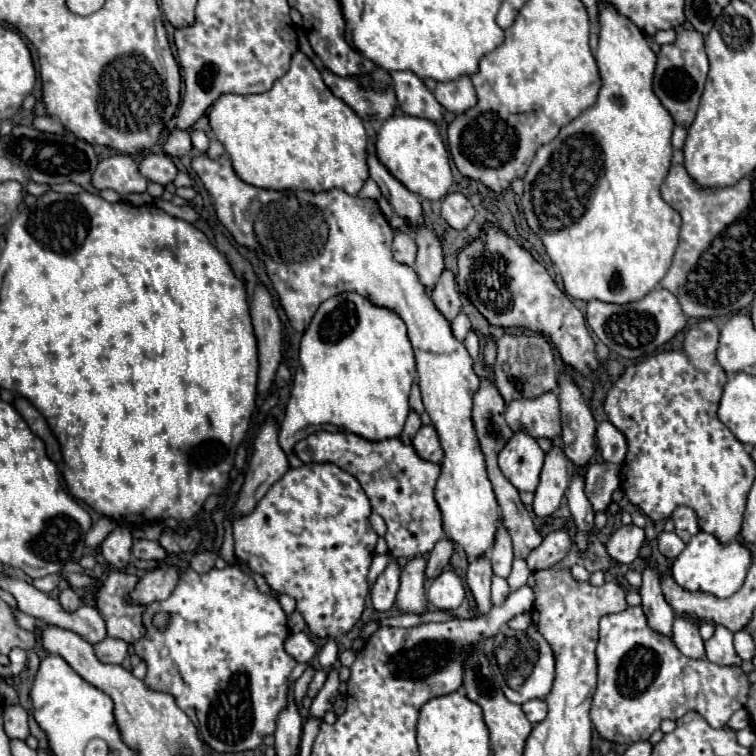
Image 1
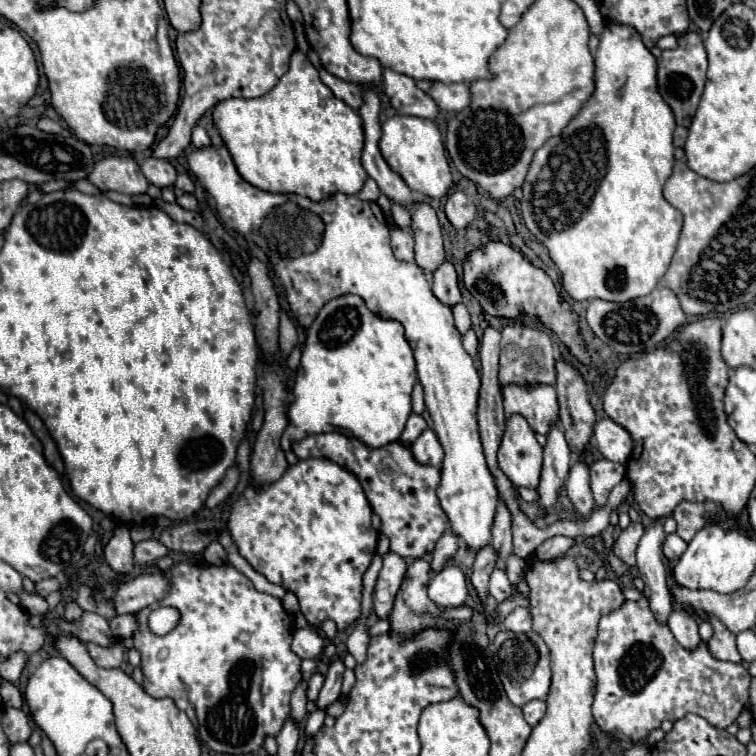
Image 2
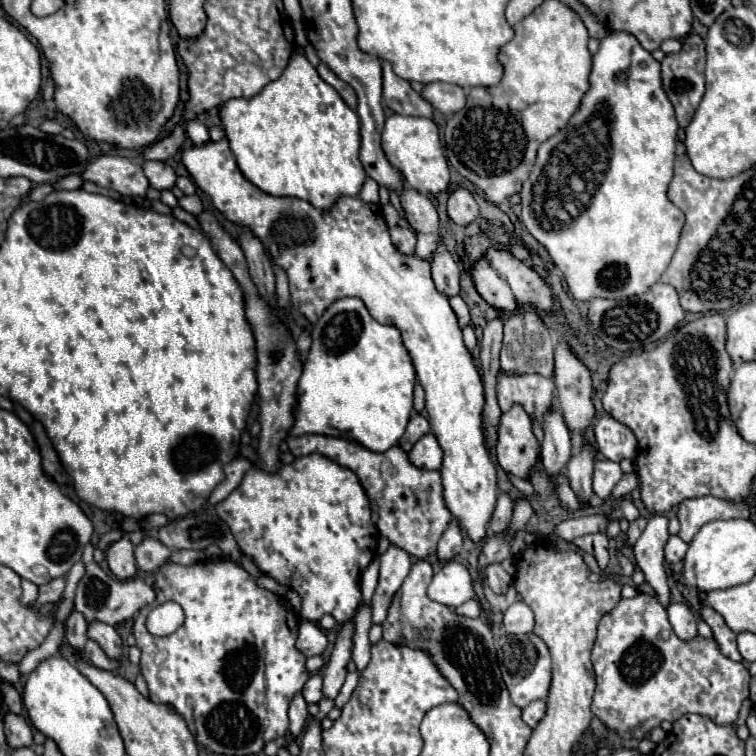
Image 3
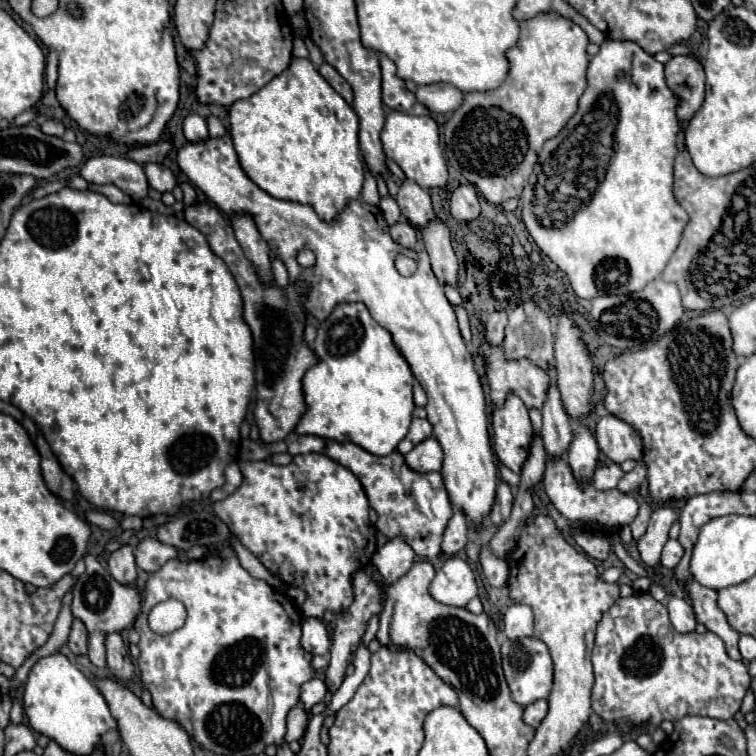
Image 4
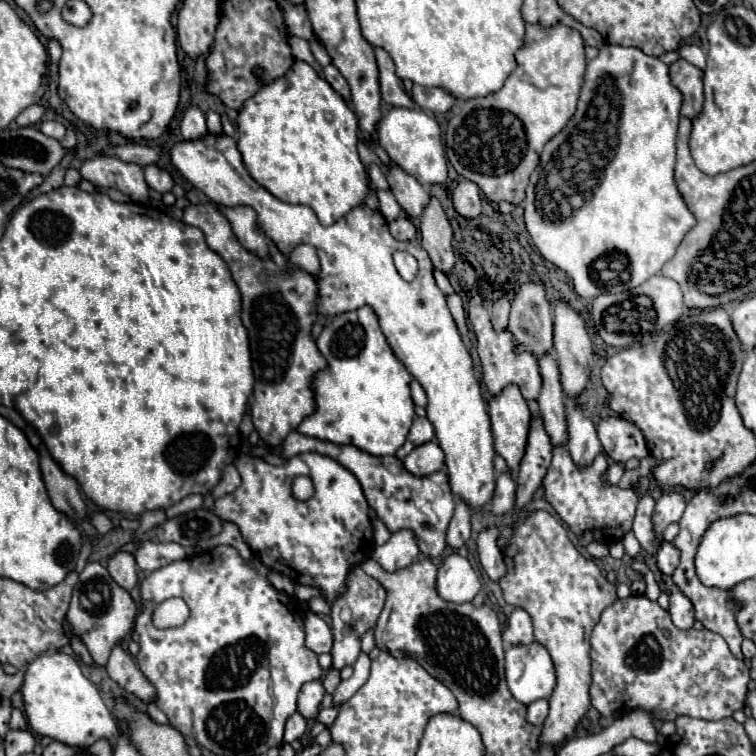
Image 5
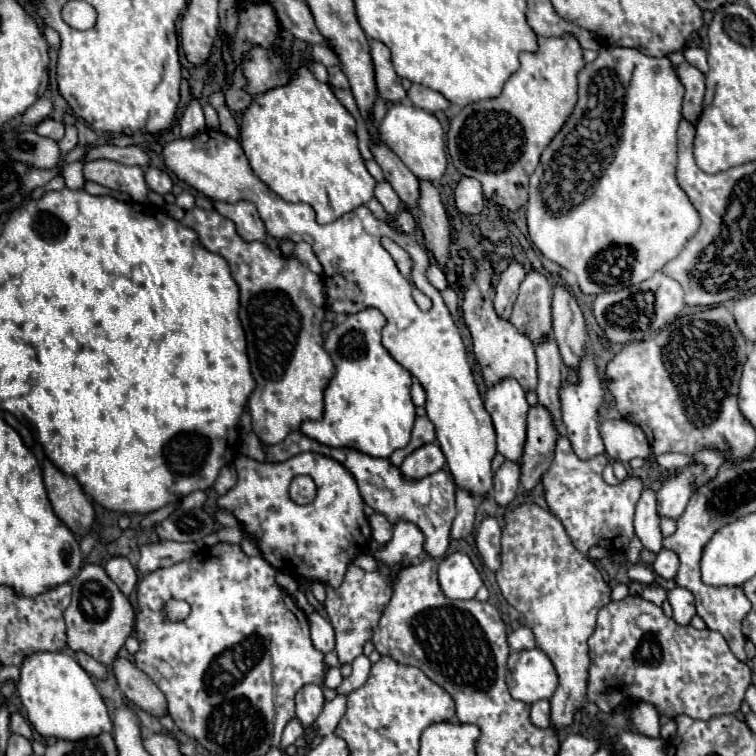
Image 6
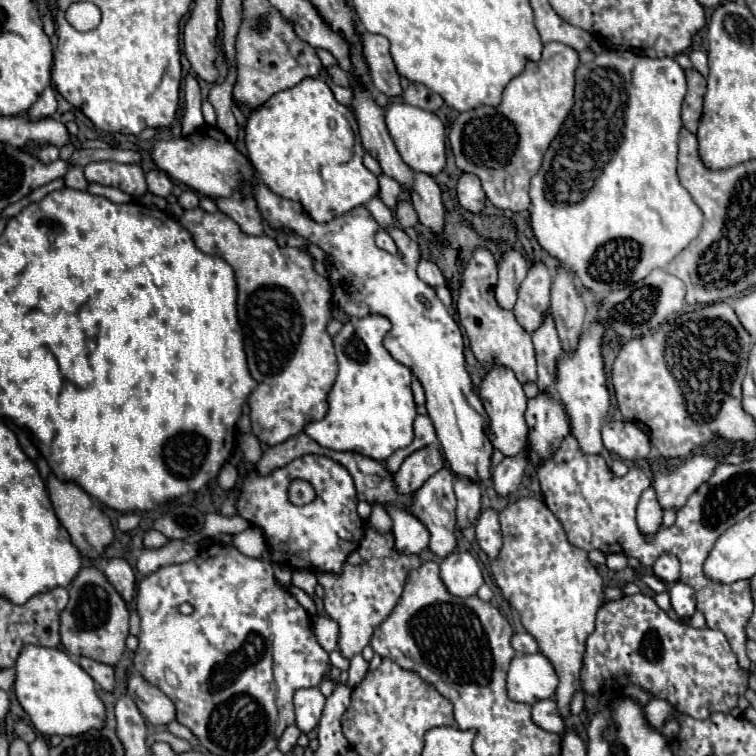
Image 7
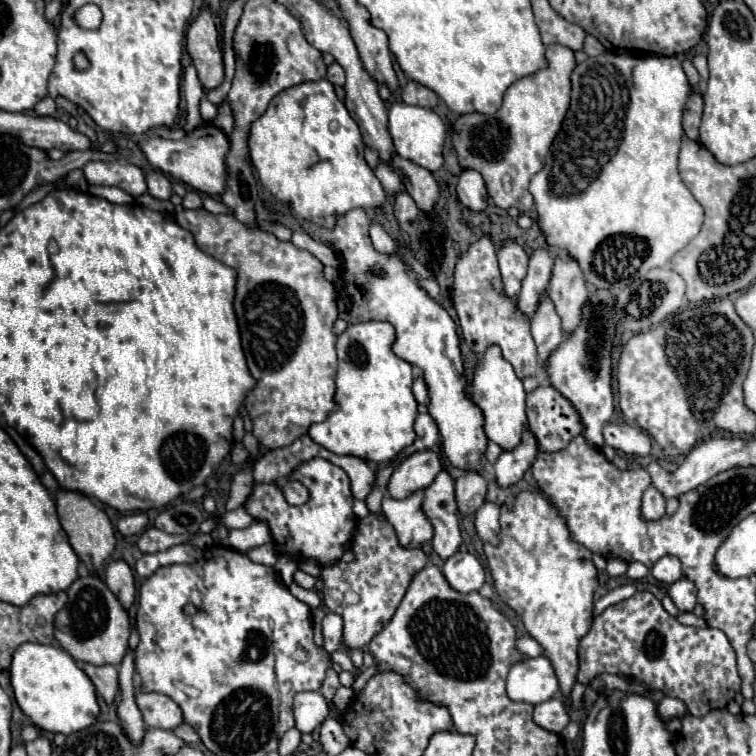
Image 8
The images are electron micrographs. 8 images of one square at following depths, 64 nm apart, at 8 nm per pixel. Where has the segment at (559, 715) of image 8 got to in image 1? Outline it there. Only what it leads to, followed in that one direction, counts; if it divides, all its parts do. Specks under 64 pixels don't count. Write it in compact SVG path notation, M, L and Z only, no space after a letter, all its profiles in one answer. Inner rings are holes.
M528 700L526 704L522 704L522 710L524 710L526 718L532 724L542 722L546 718L546 714L548 714L548 708L546 708L546 702L544 700Z

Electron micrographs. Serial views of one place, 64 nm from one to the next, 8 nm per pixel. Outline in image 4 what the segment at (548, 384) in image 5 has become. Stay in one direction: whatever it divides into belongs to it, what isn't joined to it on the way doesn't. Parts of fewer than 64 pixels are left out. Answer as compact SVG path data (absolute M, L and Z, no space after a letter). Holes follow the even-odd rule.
M554 384L548 388L548 398L542 406L542 418L542 440L548 460L564 456L568 452L568 444L572 442L572 420L568 418L560 400L560 392Z

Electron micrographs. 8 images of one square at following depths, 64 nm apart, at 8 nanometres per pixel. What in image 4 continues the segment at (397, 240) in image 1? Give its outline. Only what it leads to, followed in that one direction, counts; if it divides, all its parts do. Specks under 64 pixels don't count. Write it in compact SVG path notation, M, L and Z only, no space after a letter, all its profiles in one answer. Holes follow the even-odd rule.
M408 220L396 222L396 224L390 228L390 234L392 234L392 240L396 240L396 242L398 242L400 246L404 246L404 248L412 248L412 250L418 248L416 228L414 228Z

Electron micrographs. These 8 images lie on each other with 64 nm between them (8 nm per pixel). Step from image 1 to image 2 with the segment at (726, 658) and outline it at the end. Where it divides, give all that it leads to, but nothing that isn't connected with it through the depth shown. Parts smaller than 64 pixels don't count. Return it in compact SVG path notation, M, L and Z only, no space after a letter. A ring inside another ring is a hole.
M710 618L710 624L714 628L712 638L706 642L708 650L712 652L712 656L716 656L718 660L728 660L728 662L742 662L738 650L736 650L736 642L734 642L734 634L716 618Z

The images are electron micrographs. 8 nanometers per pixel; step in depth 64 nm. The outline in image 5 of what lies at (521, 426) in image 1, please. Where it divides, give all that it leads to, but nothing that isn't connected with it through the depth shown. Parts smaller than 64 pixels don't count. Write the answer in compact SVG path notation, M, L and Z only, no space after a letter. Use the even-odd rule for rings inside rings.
M474 296L470 298L470 306L468 306L468 318L470 322L474 324L474 332L476 332L476 338L478 338L478 354L480 354L480 360L482 360L482 368L484 368L484 384L488 388L488 392L492 396L498 396L508 384L516 384L522 392L522 396L530 402L530 400L538 400L540 396L540 366L538 366L538 360L528 354L528 352L522 352L522 354L514 354L514 338L508 330L504 332L496 332L490 324L490 314L488 310L484 308L484 302L480 296Z

